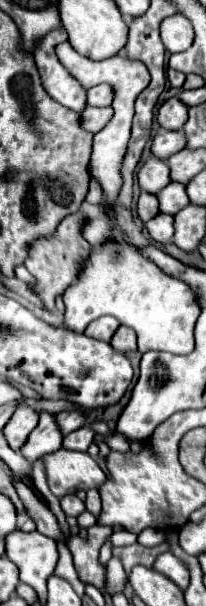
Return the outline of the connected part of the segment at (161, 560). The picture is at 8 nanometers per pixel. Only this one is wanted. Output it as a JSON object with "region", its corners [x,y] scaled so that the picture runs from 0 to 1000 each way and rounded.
{"region":[[[796,911],[796,914],[777,914],[767,921],[757,921],[757,927],[748,927],[748,934],[738,934],[757,944],[777,944],[777,947],[796,947],[806,954],[825,954],[864,970],[883,970],[883,974],[903,974],[913,970],[913,941],[903,941],[903,934],[845,917],[845,914],[825,914],[825,911]]]}

